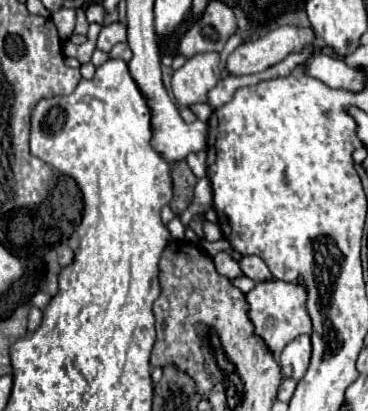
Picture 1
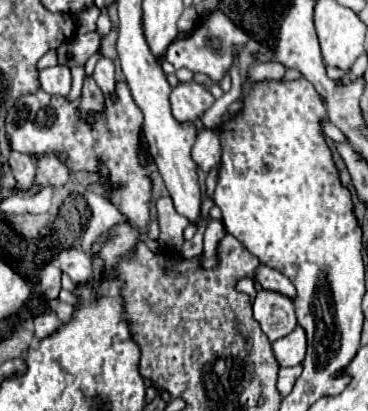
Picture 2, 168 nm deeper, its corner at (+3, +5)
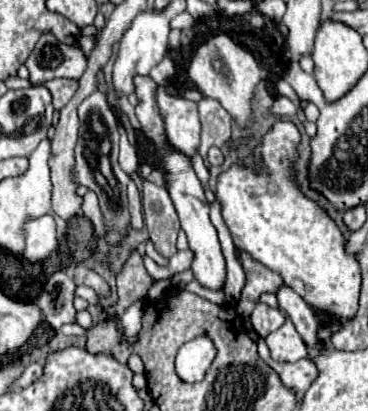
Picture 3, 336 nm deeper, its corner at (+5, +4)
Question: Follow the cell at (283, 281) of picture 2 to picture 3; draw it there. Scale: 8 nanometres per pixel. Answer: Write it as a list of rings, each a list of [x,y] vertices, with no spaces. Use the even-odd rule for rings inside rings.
[[[283,285],[279,291],[277,291],[277,299],[279,299],[279,305],[281,309],[287,311],[287,317],[293,321],[297,333],[303,337],[305,345],[311,349],[311,351],[319,351],[325,347],[325,343],[317,337],[319,333],[319,323],[311,311],[311,307],[287,285]]]

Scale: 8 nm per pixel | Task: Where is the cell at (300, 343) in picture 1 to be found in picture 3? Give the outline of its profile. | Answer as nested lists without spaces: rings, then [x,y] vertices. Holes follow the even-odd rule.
[[[289,319],[277,331],[269,333],[265,337],[265,343],[267,343],[267,347],[271,351],[271,357],[275,361],[295,363],[295,361],[307,357],[307,353],[309,353],[303,339],[299,337],[299,333],[295,331],[295,327]]]

